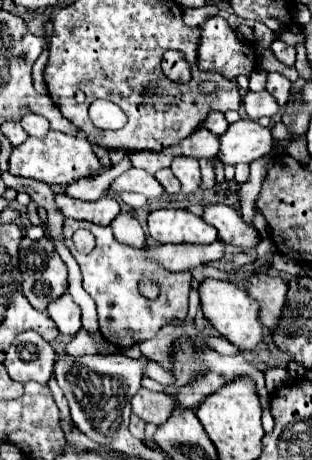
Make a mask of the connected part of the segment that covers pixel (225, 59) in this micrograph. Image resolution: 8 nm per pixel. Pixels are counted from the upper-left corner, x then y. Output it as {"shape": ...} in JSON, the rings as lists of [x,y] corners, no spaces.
{"shape":[[[213,16],[201,24],[199,56],[201,70],[211,70],[235,80],[237,76],[249,76],[257,66],[257,50],[253,44],[237,38],[235,30],[223,16]]]}

